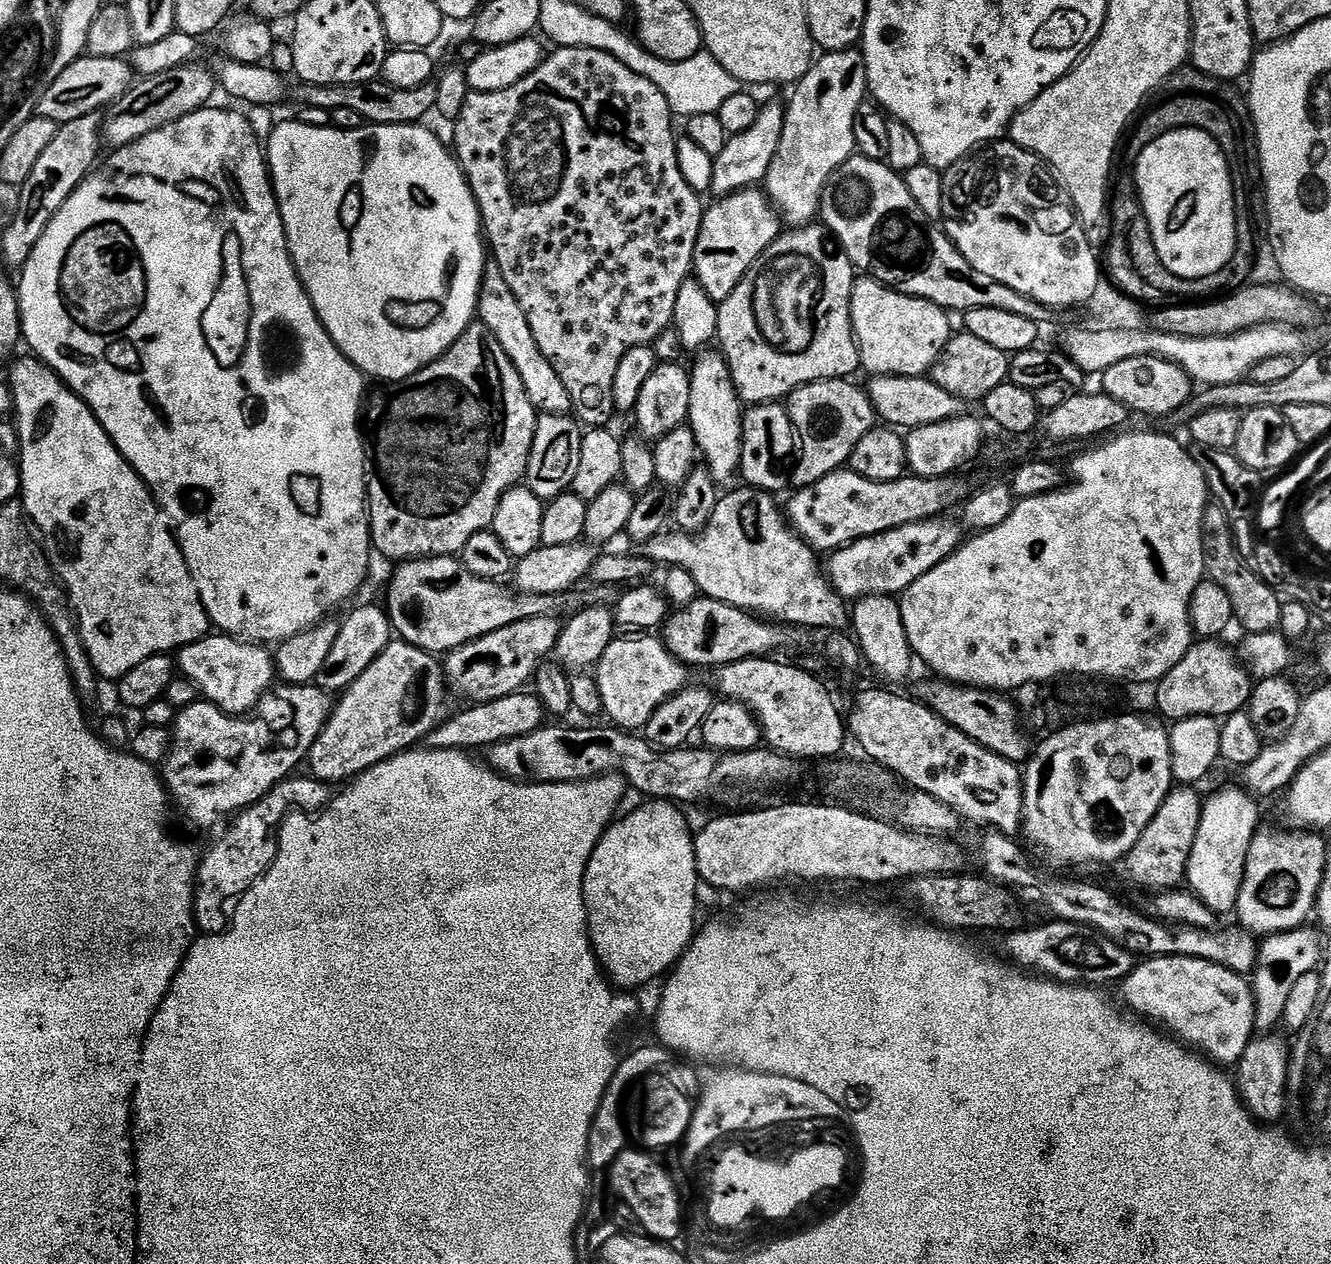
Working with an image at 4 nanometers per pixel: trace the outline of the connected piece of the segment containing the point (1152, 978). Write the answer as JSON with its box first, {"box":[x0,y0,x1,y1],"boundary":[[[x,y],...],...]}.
{"box":[1119,956,1257,1066],"boundary":[[[1154,956],[1137,963],[1119,988],[1124,995],[1123,1007],[1129,1013],[1159,1026],[1179,1043],[1199,1050],[1220,1066],[1236,1066],[1257,1031],[1251,983],[1241,973],[1214,962]]]}

